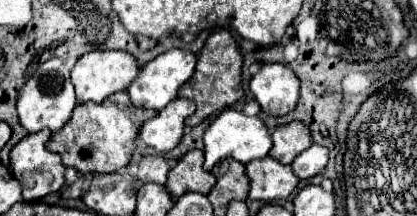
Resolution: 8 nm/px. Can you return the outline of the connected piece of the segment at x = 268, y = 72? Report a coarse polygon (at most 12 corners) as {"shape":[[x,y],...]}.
{"shape":[[264,63],[250,89],[262,111],[290,113],[300,97],[296,73]]}

